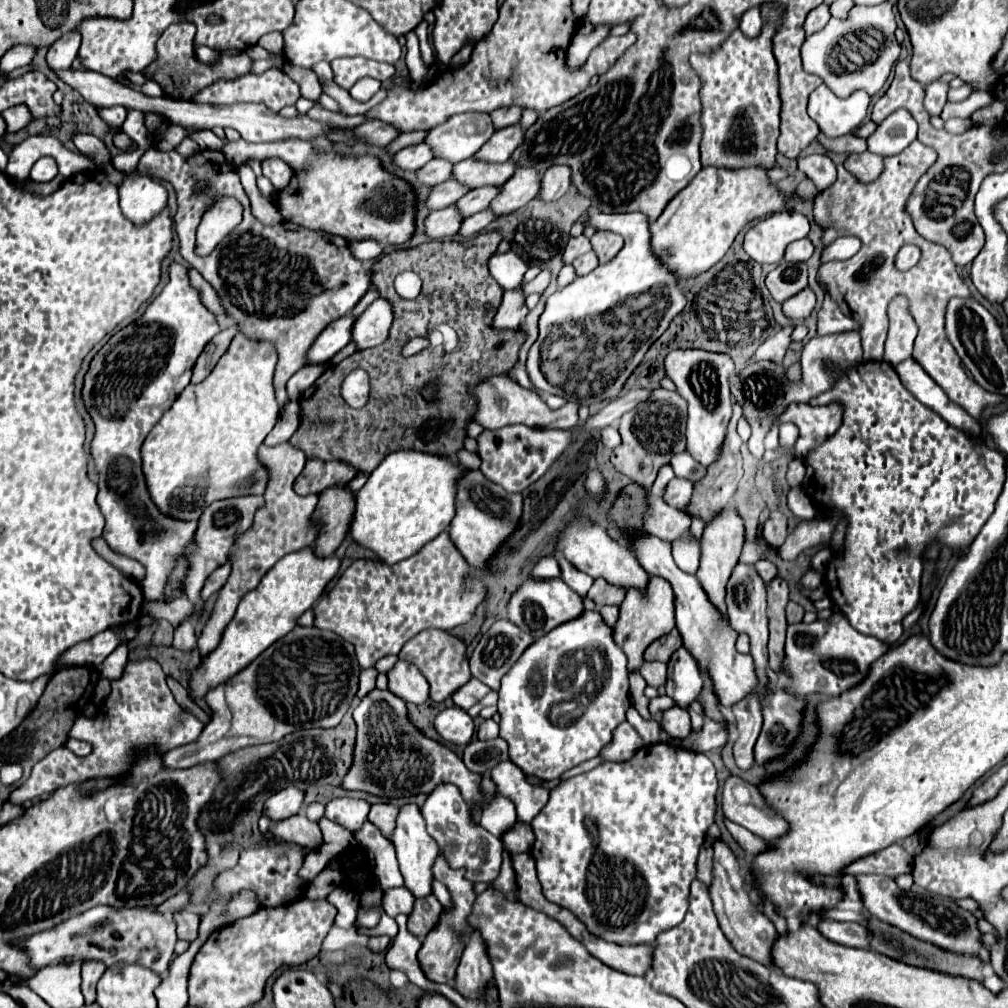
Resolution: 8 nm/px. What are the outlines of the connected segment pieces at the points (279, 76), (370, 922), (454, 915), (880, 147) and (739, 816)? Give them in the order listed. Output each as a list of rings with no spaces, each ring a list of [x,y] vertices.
[[[267,70],[259,76],[255,74],[243,74],[241,78],[235,80],[217,80],[213,84],[209,84],[207,88],[203,88],[201,92],[197,92],[193,96],[193,102],[215,102],[215,104],[235,104],[235,102],[261,102],[267,108],[271,108],[273,112],[279,112],[283,106],[295,104],[299,98],[299,86],[281,70]]]
[[[359,908],[359,916],[357,916],[357,922],[355,924],[371,928],[377,922],[379,922],[379,912],[377,910],[363,910],[363,908]]]
[[[439,852],[437,858],[435,858],[435,864],[433,864],[433,874],[439,882],[443,882],[451,894],[451,906],[445,908],[435,924],[435,928],[425,936],[423,940],[423,946],[419,950],[419,962],[421,962],[421,968],[425,970],[427,978],[433,980],[433,982],[441,982],[441,984],[449,984],[453,982],[455,978],[455,970],[457,970],[457,964],[461,960],[461,954],[465,950],[465,944],[467,940],[471,938],[473,934],[473,926],[469,924],[469,916],[471,916],[471,908],[475,904],[475,884],[471,880],[465,878],[465,870],[455,870],[449,866],[449,862],[445,860],[445,856]]]
[[[895,110],[869,136],[869,152],[879,156],[895,156],[917,138],[917,122],[909,112]]]
[[[729,776],[723,784],[723,814],[747,828],[749,832],[761,836],[763,840],[771,842],[777,836],[783,836],[787,832],[787,822],[773,812],[765,800],[761,800],[761,794],[757,792],[757,786],[741,780],[739,776]]]

